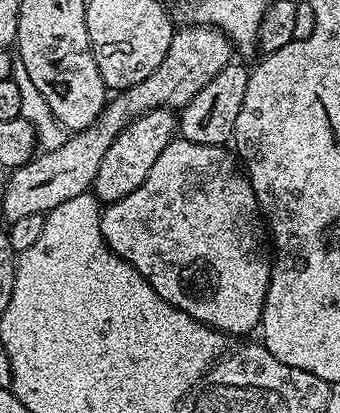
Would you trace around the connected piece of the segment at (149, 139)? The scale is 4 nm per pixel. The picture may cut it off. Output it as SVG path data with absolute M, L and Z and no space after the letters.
M158 108L137 117L135 121L108 147L100 169L97 170L93 194L100 204L115 203L121 197L133 193L149 177L157 157L171 144L177 135L177 115L174 110Z

